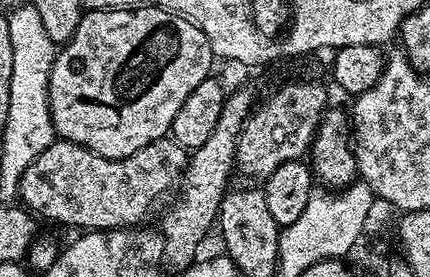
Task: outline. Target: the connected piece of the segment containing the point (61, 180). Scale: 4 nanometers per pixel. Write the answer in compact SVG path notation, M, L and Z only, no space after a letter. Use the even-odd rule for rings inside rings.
M57 138L23 174L19 200L30 213L46 216L57 224L74 224L81 228L77 230L129 230L156 206L157 200L165 195L168 197L178 187L184 177L186 163L186 149L171 138L151 142L146 148L135 150L135 154L118 160L103 158L83 146Z

